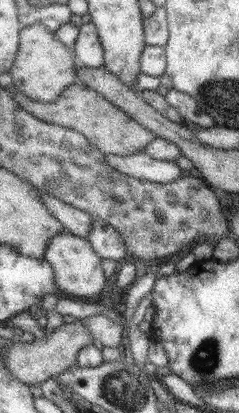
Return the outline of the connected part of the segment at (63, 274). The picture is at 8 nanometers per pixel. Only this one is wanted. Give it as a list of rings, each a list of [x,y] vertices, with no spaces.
[[[65,229],[60,234],[54,234],[44,248],[43,258],[52,266],[54,282],[59,290],[78,297],[96,296],[102,292],[106,284],[101,258],[90,243],[80,236],[76,236]]]

